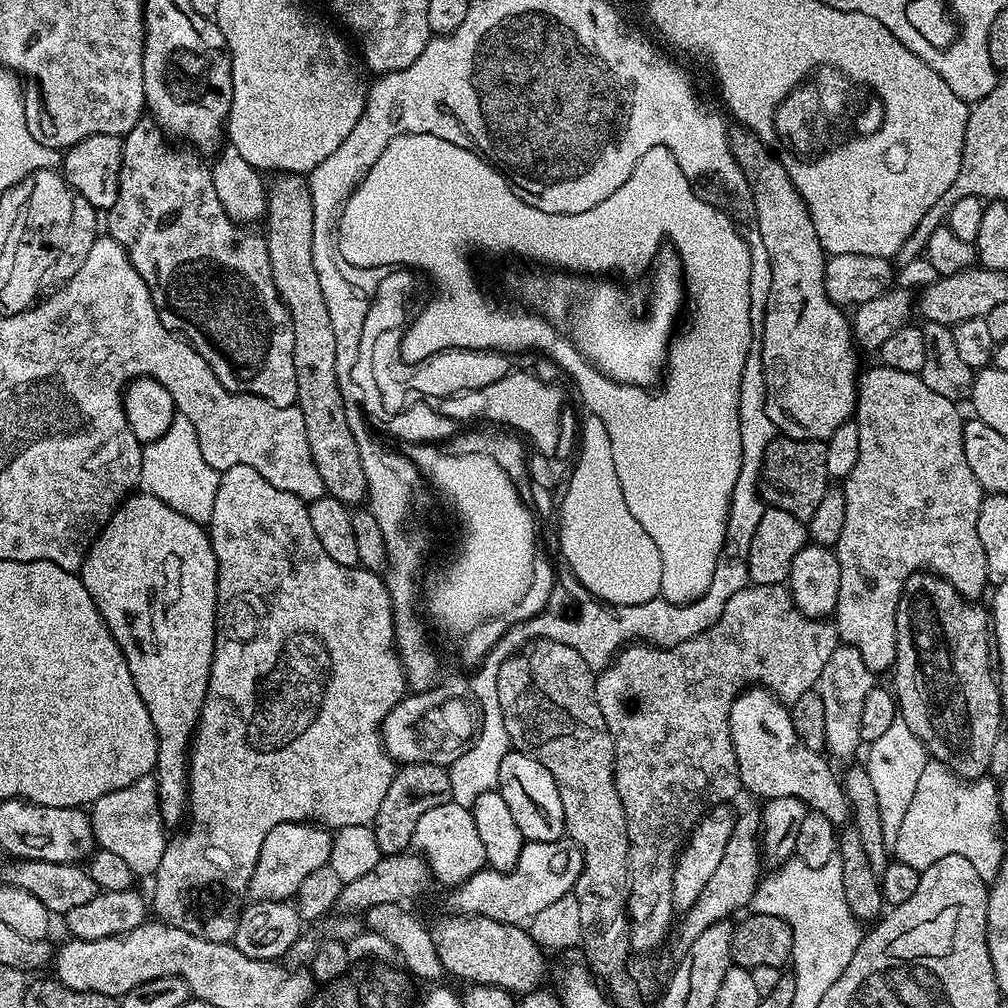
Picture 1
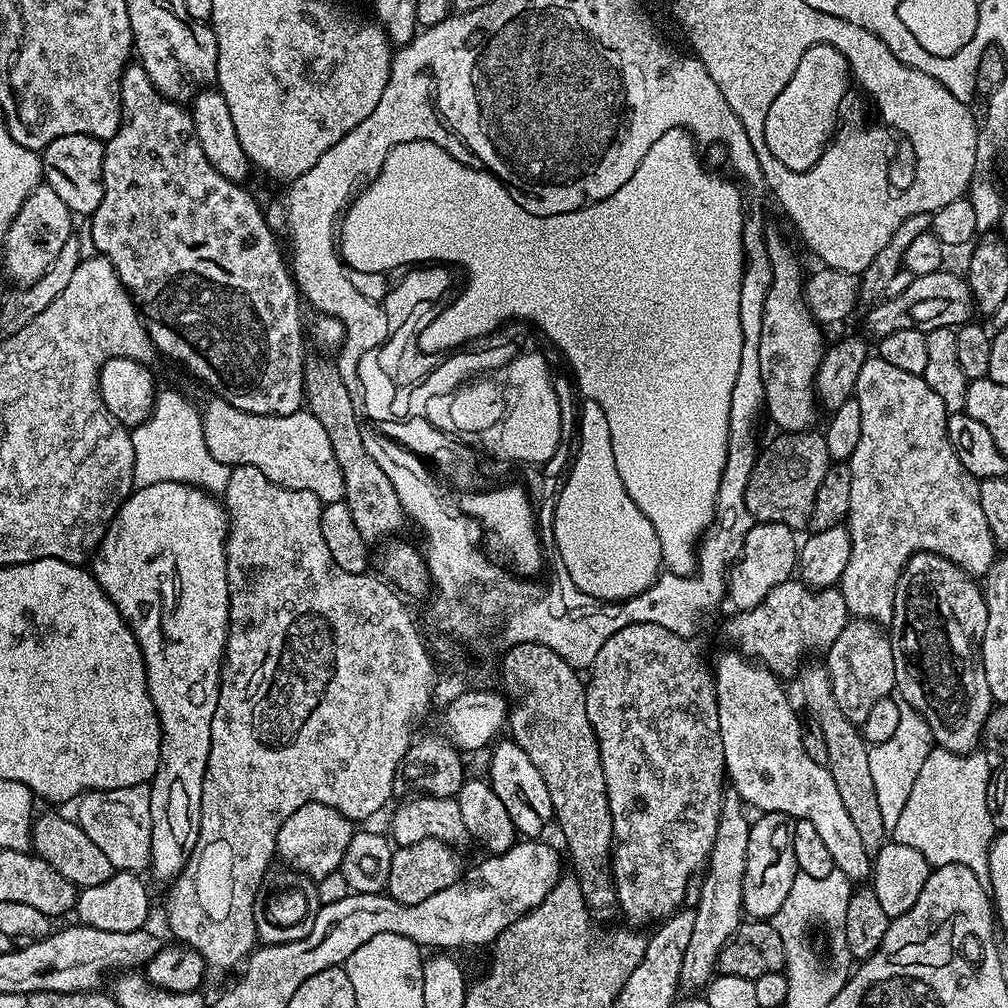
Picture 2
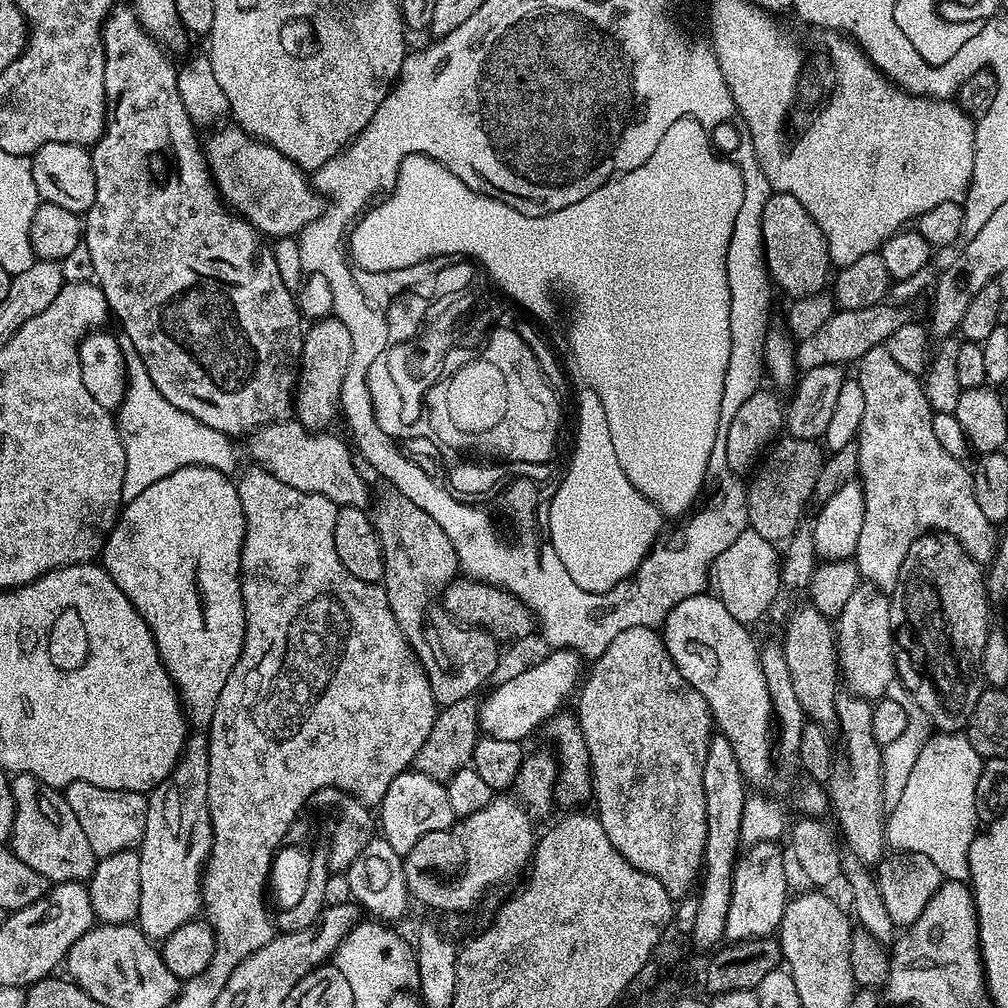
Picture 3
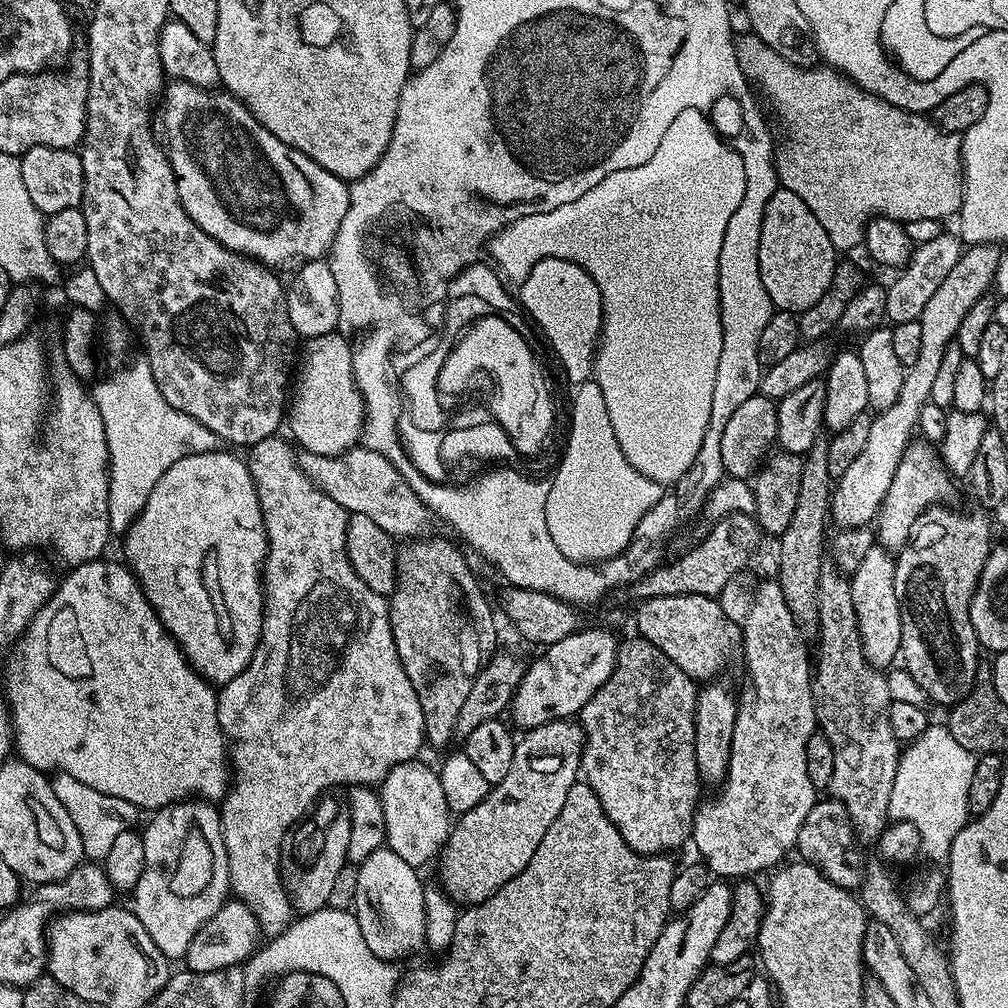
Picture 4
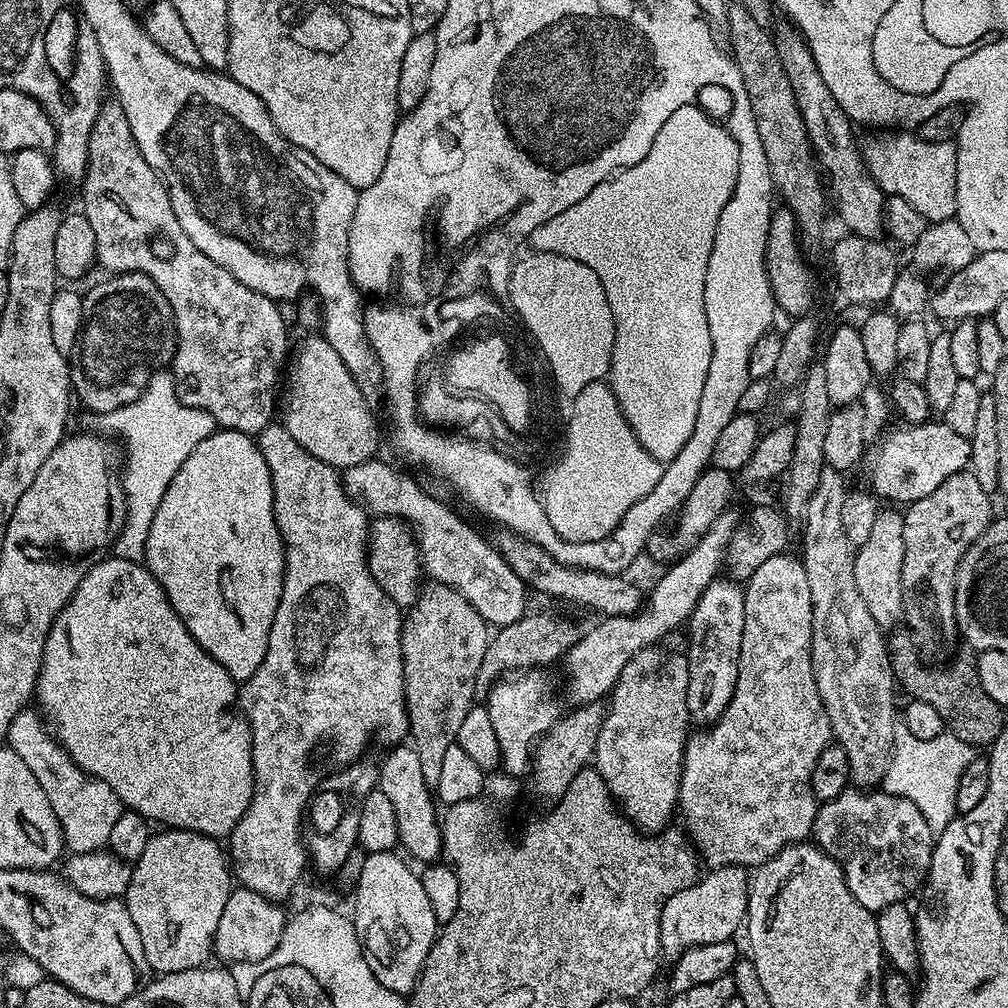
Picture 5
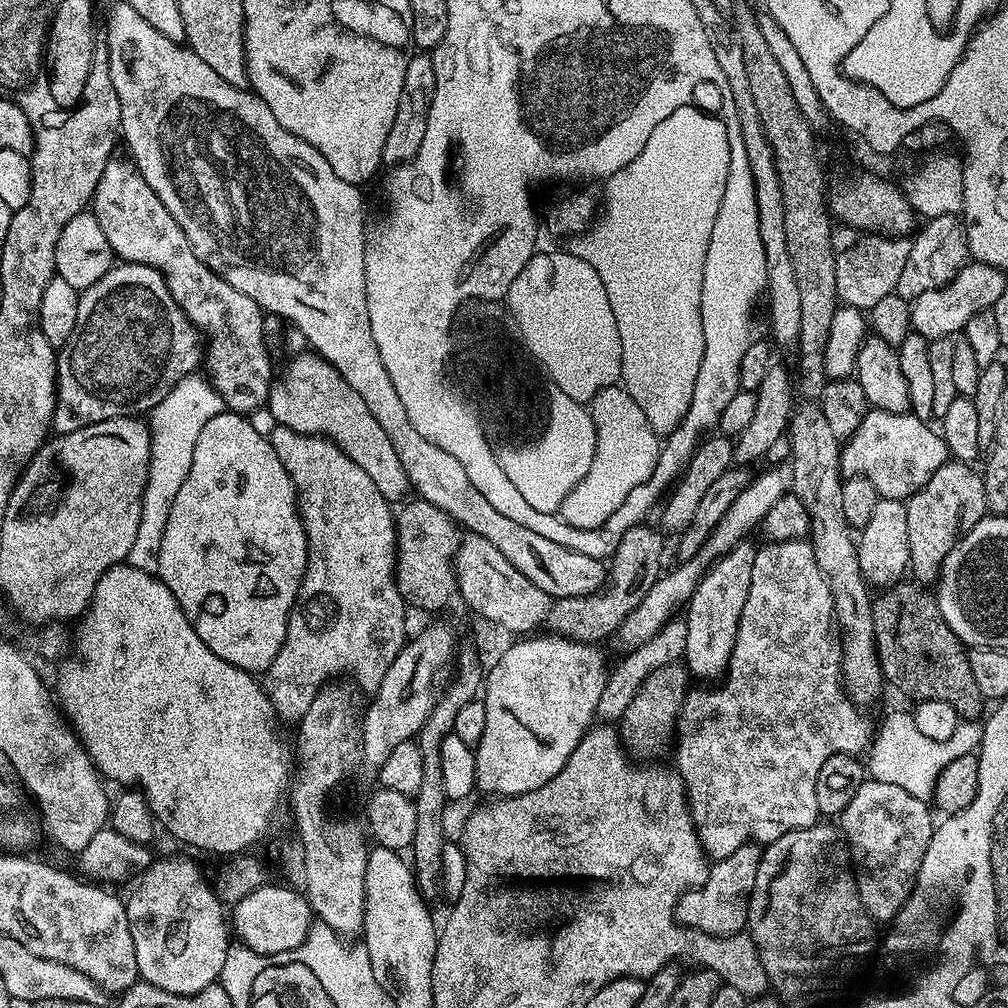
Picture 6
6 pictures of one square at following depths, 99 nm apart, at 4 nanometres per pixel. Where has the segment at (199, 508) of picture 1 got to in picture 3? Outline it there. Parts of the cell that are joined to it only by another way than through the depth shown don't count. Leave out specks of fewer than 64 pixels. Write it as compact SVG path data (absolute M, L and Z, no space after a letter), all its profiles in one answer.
M123 334L117 335L116 341L124 351L124 365L128 371L128 389L114 416L118 439L124 447L126 458L122 501L138 498L146 486L154 486L158 478L166 478L166 474L174 474L174 470L182 470L186 466L206 466L219 472L235 473L236 448L232 445L235 444L233 437L214 430L214 426L206 426L206 422L198 422L198 418L178 410L178 406L170 406L170 402L162 398L158 386L150 382L150 374L134 350L134 342Z

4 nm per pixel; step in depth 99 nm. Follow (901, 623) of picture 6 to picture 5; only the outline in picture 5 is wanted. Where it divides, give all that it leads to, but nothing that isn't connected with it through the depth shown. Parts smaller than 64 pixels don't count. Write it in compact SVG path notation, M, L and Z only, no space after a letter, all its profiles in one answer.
M893 631L887 641L888 651L892 657L892 674L898 681L899 687L903 691L905 688L909 692L907 695L913 700L930 702L930 706L934 706L934 710L942 714L945 729L962 742L973 746L980 746L980 744L990 746L995 742L998 734L1006 727L1006 720L1004 720L1006 712L998 702L994 702L994 698L990 698L990 694L986 694L986 690L982 690L982 682L978 682L976 656L957 655L951 663L944 666L949 668L929 666L922 659L916 642L912 639L911 631L900 631Z

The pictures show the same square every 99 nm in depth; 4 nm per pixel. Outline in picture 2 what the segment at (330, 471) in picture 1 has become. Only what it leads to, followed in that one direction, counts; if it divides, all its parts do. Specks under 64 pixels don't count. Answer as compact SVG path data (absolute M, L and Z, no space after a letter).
M312 355L305 359L304 404L307 411L312 412L318 422L322 422L322 430L326 430L330 446L334 446L334 458L338 460L338 470L342 470L343 501L350 506L350 514L362 538L375 542L383 536L394 535L406 524L402 502L398 502L398 493L390 483L390 478L386 478L382 466L378 466L378 462L370 458L370 450L366 450L362 430L358 430L358 414L354 414L356 403L350 398L350 390L346 390L346 382L342 382L335 359L327 360L324 356Z

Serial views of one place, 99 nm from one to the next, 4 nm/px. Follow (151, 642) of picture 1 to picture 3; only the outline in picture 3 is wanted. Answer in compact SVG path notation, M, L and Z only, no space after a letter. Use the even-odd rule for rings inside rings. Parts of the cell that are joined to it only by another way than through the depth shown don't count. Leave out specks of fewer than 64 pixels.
M186 466L182 470L174 470L174 474L166 474L166 478L158 478L158 482L154 482L154 486L146 486L146 490L138 494L138 498L127 501L121 507L120 515L116 517L116 525L108 533L108 541L104 544L102 567L110 574L110 578L114 578L114 582L118 582L118 588L122 590L122 594L126 594L126 598L130 598L138 614L142 614L146 626L150 626L152 637L156 639L158 654L166 670L172 675L186 719L193 729L206 730L212 725L212 715L218 706L218 694L222 694L222 686L226 686L226 678L230 678L230 670L234 670L242 654L246 634L246 614L240 585L240 555L245 527L246 518L242 512L242 498L238 498L236 480L227 472L219 472L206 466ZM189 735L184 752L174 770L148 796L146 830L138 845L142 898L138 927L145 936L156 942L167 940L170 934L191 920L197 919L202 908L202 877L212 852L212 819L208 808L208 738L207 735Z

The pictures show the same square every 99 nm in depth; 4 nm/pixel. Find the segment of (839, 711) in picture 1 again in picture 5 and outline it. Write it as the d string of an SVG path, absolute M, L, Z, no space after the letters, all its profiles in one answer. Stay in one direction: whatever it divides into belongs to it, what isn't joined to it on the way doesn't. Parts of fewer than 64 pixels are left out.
M884 510L877 511L876 521L872 527L870 535L866 538L866 542L862 542L855 549L856 561L854 562L854 578L858 581L858 594L862 594L866 606L870 609L870 614L874 614L874 622L878 622L878 626L882 630L892 630L901 623L904 615L904 603L902 602L902 558L904 557L904 512L900 510L892 510L896 512L884 512Z

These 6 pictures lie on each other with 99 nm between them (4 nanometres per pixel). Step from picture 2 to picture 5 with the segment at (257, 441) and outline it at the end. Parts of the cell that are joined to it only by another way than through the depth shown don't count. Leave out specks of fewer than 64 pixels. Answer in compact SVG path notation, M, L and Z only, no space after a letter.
M373 458L353 468L343 469L342 479L348 495L363 504L369 513L376 516L396 516L407 522L416 537L416 545L420 547L423 571L427 575L429 572L433 581L450 585L458 590L474 606L474 610L482 614L482 618L490 626L503 626L521 620L530 608L529 589L522 582L522 578L518 578L518 574L510 570L510 566L502 559L495 547L489 541L487 544L458 513L451 512L438 497L431 496L424 488L419 488L414 477L399 472L394 465L380 459Z

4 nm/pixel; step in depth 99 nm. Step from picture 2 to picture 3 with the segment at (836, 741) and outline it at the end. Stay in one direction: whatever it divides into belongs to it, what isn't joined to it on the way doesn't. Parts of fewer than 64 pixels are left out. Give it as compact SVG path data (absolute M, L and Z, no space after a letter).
M803 602L798 605L788 616L784 628L784 640L782 647L786 664L790 669L791 681L793 683L794 694L797 695L799 704L807 719L813 723L822 725L829 732L837 729L837 698L840 695L840 671L839 655L835 645L835 629L831 619L822 615L810 602Z

